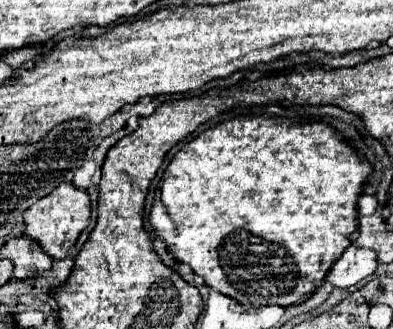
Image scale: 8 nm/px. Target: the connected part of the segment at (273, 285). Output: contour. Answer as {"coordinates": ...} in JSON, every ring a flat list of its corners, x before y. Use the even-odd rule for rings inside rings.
{"coordinates":[[241,115,229,121,223,121,215,127,209,127,201,135,197,135,193,141,185,143,183,149,173,157,169,163,161,183,159,183,159,199,153,205,151,211,151,225,157,231,157,235,167,243,167,249,175,253,175,257,181,263,191,265,191,269,205,279,205,283,235,299,235,301,249,301,253,307,265,307,265,305,297,305,305,297,309,297,317,283,325,279,331,265,345,253,345,249,351,245,349,235,357,231,357,201,363,195,363,185,369,181,369,175,373,173,373,167,367,159,361,159,355,149,351,149,343,137,327,123,323,121,308,121,308,123,285,117,265,117,265,115]]}

